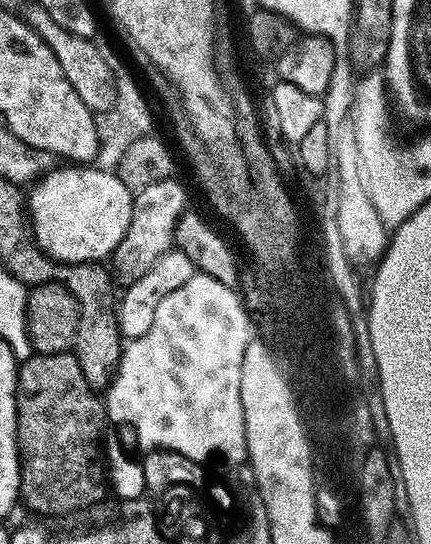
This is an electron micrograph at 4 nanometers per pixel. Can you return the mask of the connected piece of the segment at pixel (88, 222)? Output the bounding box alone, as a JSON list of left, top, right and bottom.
[26,166,134,264]

